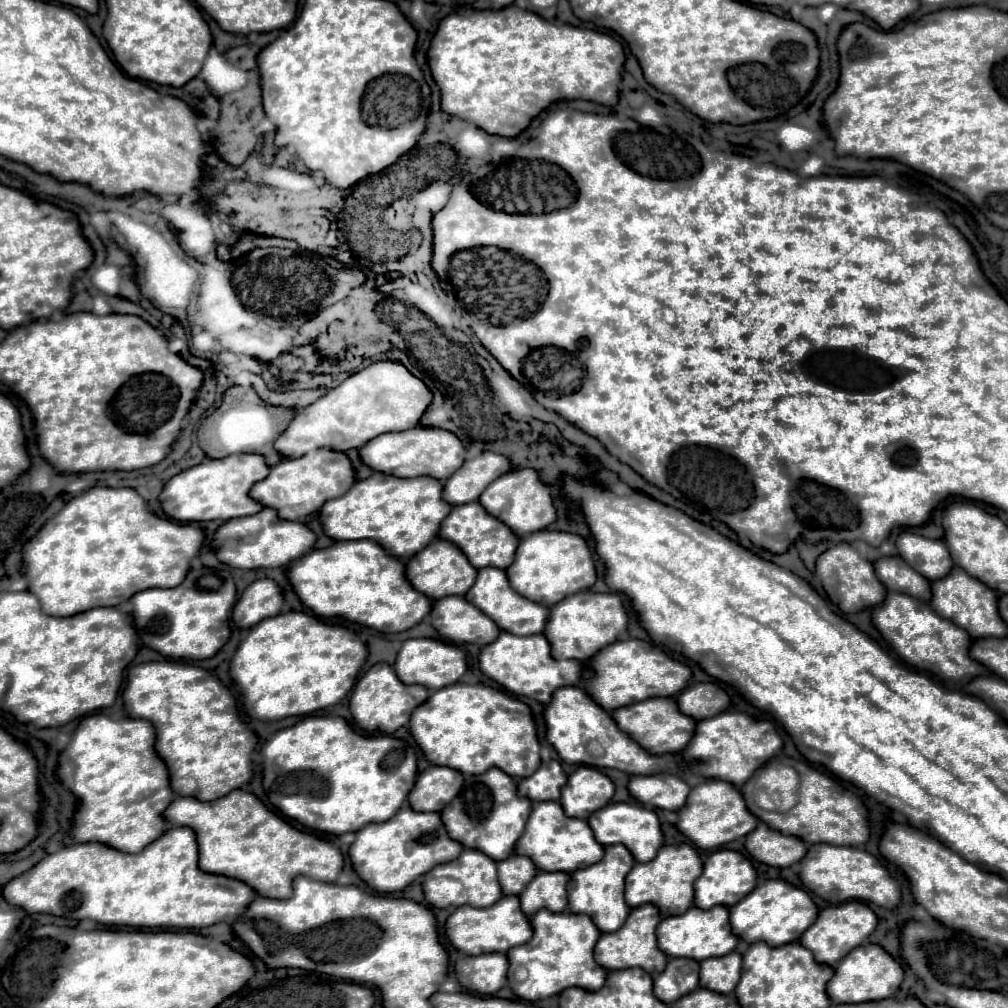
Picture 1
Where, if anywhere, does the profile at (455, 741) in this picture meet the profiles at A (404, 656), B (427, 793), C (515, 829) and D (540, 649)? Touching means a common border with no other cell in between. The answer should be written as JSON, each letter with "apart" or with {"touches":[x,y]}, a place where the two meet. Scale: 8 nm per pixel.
{"A":{"touches":[445,687]},"B":{"touches":[449,768]},"C":{"touches":[492,768]},"D":{"touches":[506,692]}}

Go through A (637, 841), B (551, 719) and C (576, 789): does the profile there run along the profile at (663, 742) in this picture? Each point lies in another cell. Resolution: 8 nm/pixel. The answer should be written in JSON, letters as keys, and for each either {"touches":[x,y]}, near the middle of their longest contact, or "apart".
{"A":"apart","B":{"touches":[637,743]},"C":"apart"}

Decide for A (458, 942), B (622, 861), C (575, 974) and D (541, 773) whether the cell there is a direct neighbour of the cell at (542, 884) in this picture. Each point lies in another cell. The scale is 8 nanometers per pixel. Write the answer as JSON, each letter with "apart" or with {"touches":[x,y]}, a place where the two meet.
{"A":{"touches":[520,908]},"B":{"touches":[566,891]},"C":{"touches":[548,910]},"D":"apart"}

